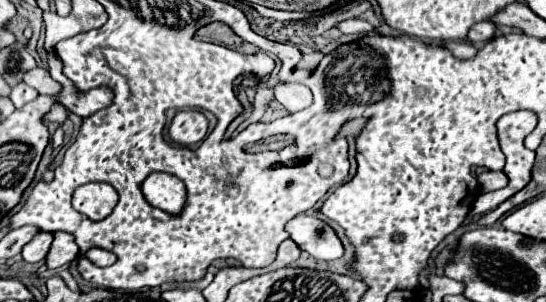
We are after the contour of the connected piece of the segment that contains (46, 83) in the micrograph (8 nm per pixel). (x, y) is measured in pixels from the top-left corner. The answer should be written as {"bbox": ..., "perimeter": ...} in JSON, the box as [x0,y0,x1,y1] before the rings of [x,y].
{"bbox":[24,67,62,95],"perimeter":[[[34,67],[28,71],[28,79],[24,79],[30,87],[34,87],[38,93],[44,95],[58,95],[62,91],[62,85],[50,77],[50,73],[44,67]]]}

